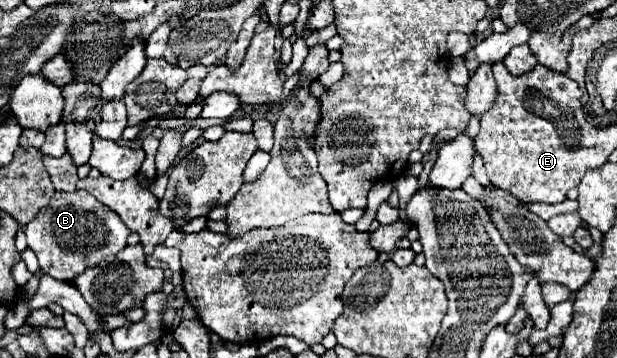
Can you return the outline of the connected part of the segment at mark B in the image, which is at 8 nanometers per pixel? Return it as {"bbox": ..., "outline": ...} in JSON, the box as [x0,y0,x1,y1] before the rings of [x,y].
{"bbox":[26,191,130,281],"outline":[[[88,191],[54,193],[50,205],[40,209],[36,219],[26,225],[28,247],[36,253],[40,269],[58,281],[72,281],[76,273],[122,251],[128,235],[130,229],[122,219]]]}

